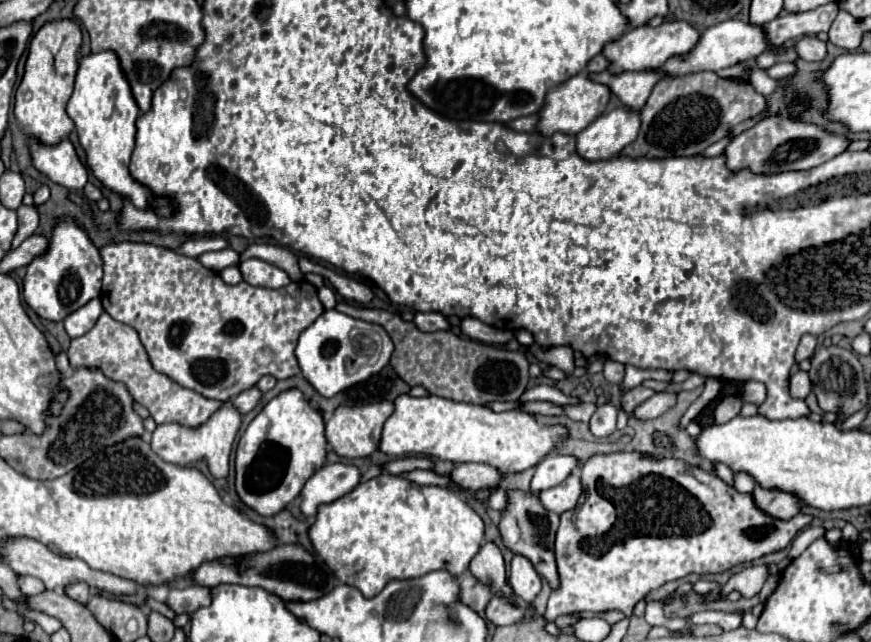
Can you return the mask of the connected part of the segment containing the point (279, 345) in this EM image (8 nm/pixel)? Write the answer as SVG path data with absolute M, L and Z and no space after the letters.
M121 241L103 245L103 309L117 321L131 325L149 355L155 371L167 375L179 385L201 393L203 397L227 401L241 391L253 387L263 375L287 379L299 373L295 359L295 345L303 329L307 329L321 313L323 305L317 299L317 289L303 281L293 281L281 289L253 287L245 281L239 285L225 285L217 271L203 267L197 259L177 255L167 247L151 243Z

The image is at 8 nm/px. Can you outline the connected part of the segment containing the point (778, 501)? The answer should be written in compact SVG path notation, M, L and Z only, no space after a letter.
M755 485L753 489L755 503L777 519L791 519L801 511L801 501L793 493L783 493L781 489L763 489L761 485Z

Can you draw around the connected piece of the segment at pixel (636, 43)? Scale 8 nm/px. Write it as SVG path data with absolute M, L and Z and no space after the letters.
M663 21L659 27L643 25L643 27L629 29L621 39L609 43L603 49L603 55L611 61L609 73L657 69L671 57L685 57L687 53L691 53L691 49L695 49L695 45L699 43L699 37L701 37L701 33L687 21L673 21L673 23Z

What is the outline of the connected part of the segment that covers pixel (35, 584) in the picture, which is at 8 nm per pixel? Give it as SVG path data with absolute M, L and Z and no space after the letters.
M29 575L27 577L19 577L19 587L21 587L23 595L27 595L27 597L33 597L33 595L39 595L39 593L47 591L43 581L39 581L37 577L29 577Z

